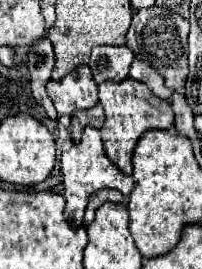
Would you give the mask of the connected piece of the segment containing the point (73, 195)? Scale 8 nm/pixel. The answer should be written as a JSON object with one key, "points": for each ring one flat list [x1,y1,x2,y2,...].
{"points":[[85,127,81,143,73,145,67,153,61,155,61,173,63,173,63,185,65,185,65,219,69,221,71,227,83,227,83,213,87,207,87,201,93,193,101,191,101,189,117,189,121,191,125,197,133,191,135,181,131,175,121,173,105,155,103,151,103,143,101,143,101,135,97,129,93,127]]}

